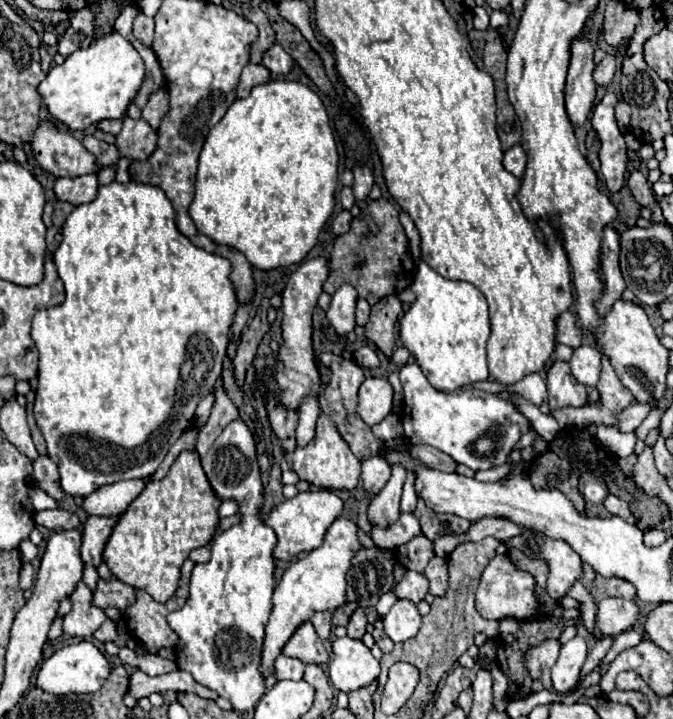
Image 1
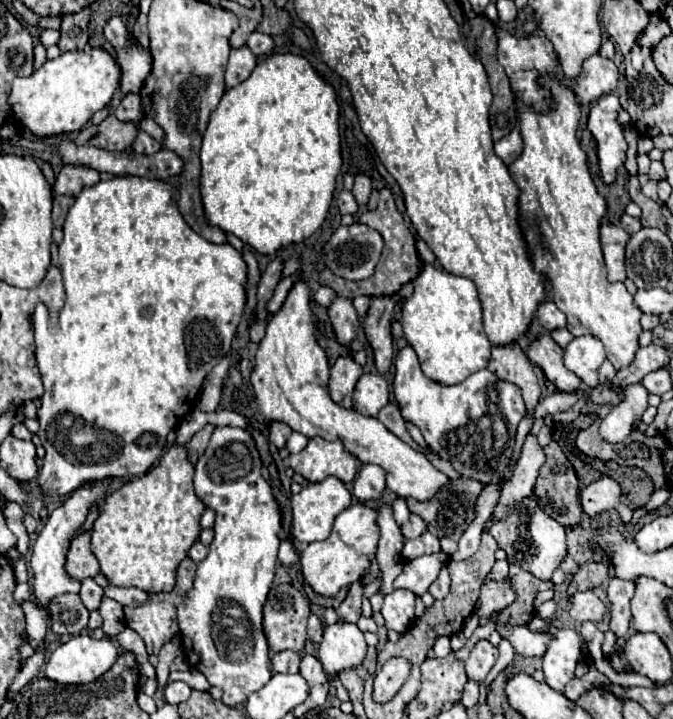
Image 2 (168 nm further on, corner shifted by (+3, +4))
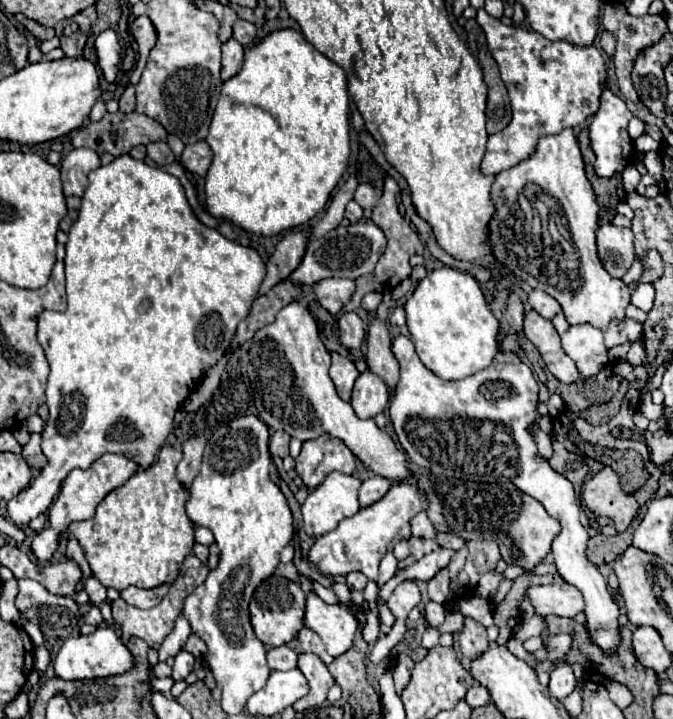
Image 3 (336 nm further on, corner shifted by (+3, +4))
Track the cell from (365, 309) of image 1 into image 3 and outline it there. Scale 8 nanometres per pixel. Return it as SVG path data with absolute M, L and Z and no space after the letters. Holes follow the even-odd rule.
M367 293L365 297L363 297L363 303L361 303L361 307L367 311L367 313L375 313L375 309L377 309L377 305L381 303L381 293Z

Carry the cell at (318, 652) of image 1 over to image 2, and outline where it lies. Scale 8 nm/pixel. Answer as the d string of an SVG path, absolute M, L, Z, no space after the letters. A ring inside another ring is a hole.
M273 585L265 607L263 607L263 631L273 653L277 651L303 651L307 643L307 617L309 617L309 599L295 585Z

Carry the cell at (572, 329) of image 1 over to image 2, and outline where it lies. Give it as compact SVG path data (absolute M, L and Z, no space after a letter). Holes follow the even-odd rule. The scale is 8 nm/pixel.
M545 301L537 307L537 321L547 329L547 331L553 331L553 329L561 329L567 325L565 321L565 313L553 303L553 301Z

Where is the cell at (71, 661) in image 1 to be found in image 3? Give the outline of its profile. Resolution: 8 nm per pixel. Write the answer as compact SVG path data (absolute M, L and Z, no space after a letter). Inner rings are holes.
M103 625L97 627L95 633L91 635L79 635L79 637L69 637L63 647L59 649L53 669L55 675L61 679L97 679L97 677L109 677L109 675L119 675L125 673L133 665L133 657L129 655L129 649L121 643L117 637L115 629Z

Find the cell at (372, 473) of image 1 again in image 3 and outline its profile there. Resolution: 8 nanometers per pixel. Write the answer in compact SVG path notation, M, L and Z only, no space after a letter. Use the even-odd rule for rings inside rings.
M373 475L369 479L365 479L361 483L361 489L359 489L359 503L361 507L367 507L375 501L379 501L391 487L391 481L385 479L385 477L379 477L379 475Z

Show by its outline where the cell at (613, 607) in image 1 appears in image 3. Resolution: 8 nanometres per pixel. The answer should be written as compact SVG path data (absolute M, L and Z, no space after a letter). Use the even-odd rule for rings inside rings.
M561 581L551 585L529 587L527 595L539 615L559 615L559 617L575 617L585 609L585 599L577 587Z

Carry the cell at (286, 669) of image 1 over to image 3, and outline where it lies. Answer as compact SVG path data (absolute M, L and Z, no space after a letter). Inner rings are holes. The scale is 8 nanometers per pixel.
M287 645L273 647L267 651L267 663L273 671L289 671L297 667L297 653Z

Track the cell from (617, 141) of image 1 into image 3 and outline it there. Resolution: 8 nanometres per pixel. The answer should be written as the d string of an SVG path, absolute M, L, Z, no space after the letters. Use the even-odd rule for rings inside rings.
M605 89L603 95L601 95L601 107L593 115L591 125L589 125L589 131L591 131L591 147L593 147L593 151L597 155L595 173L599 177L613 177L615 173L621 173L627 165L633 163L635 147L633 147L633 139L627 133L627 123L629 123L631 117L633 115L627 109L625 101L619 95L615 95L609 89Z

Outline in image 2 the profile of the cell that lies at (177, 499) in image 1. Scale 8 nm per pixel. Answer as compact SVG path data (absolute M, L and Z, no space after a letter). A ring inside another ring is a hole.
M173 445L163 453L161 461L153 469L127 481L105 497L105 503L99 509L99 517L91 529L91 551L101 565L101 573L117 587L137 587L147 593L171 591L175 587L175 573L179 563L187 557L189 547L199 539L199 519L203 511L205 505L193 491L193 465L187 461L187 451L183 445Z

